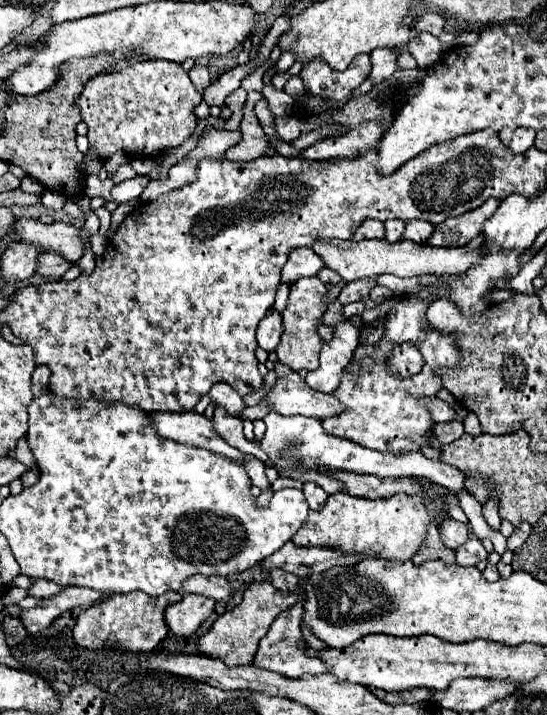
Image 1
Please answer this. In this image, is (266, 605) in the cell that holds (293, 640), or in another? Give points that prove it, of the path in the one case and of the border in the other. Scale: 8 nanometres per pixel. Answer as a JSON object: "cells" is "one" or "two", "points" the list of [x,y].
{"cells":"two","points":[[253,665],[259,642],[269,631],[269,626],[273,623],[273,620],[278,618],[278,615],[283,610],[292,608],[302,597]]}

